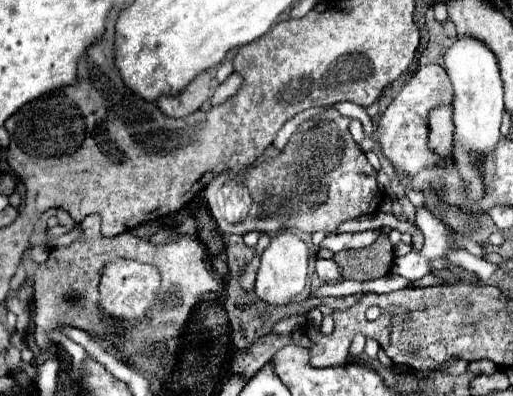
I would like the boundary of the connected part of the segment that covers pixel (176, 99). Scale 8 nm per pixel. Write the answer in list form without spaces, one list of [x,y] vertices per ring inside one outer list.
[[[203,71],[179,95],[173,95],[173,97],[161,95],[157,99],[157,107],[167,117],[185,117],[197,111],[209,97],[211,97],[211,75],[209,71]]]

